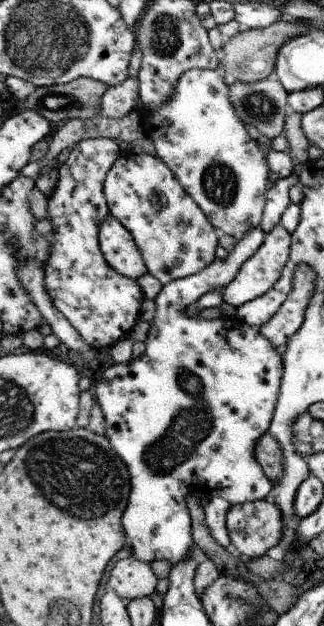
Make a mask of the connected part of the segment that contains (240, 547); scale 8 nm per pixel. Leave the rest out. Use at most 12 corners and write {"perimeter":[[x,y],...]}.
{"perimeter":[[265,500],[232,505],[234,553],[263,557],[283,542],[282,511]]}

